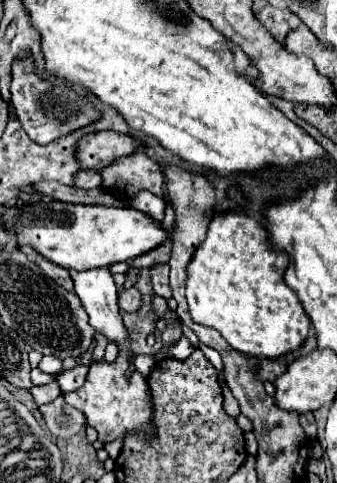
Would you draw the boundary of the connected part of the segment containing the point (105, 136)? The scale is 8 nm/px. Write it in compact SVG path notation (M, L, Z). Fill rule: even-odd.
M100 131L86 135L78 143L78 159L82 169L104 169L120 157L132 155L142 147L142 141L116 133L116 131Z

